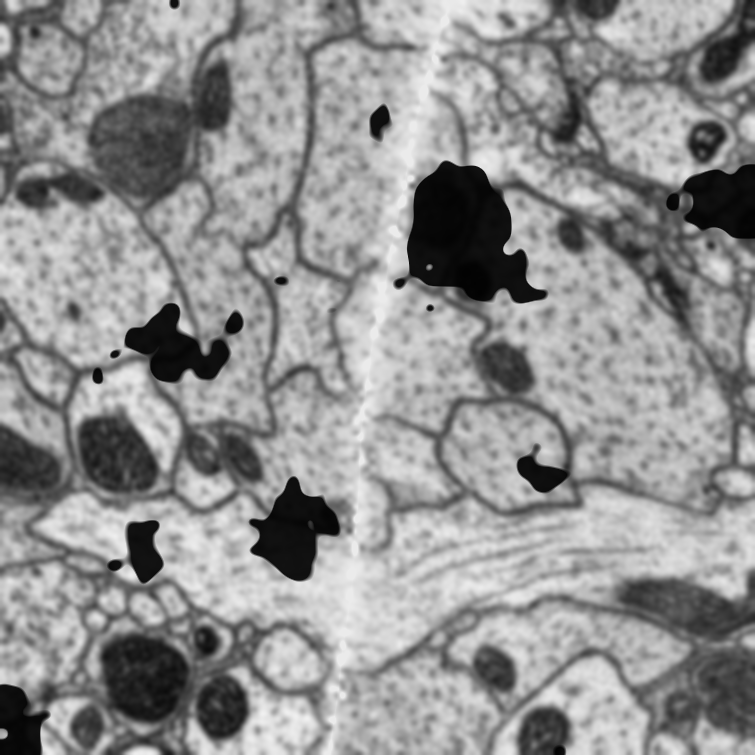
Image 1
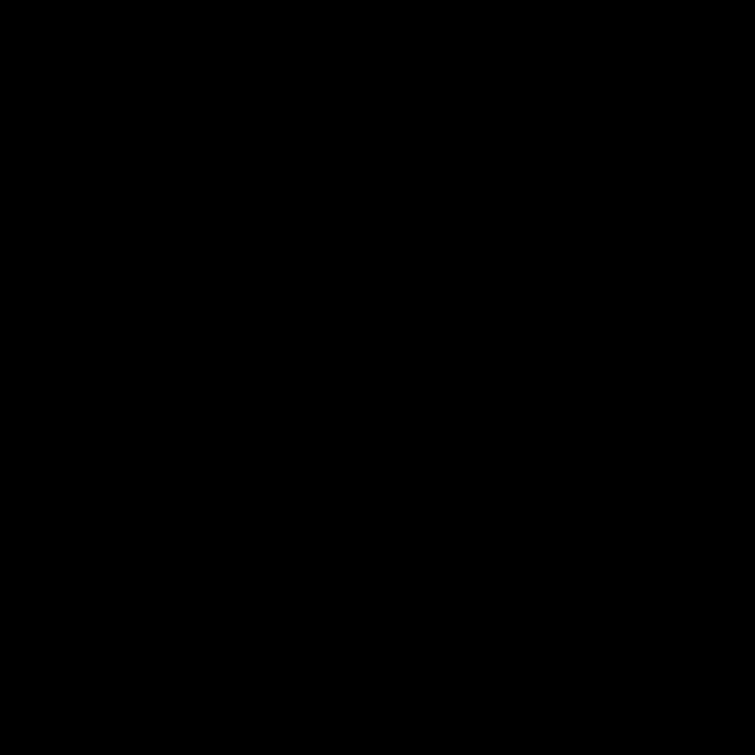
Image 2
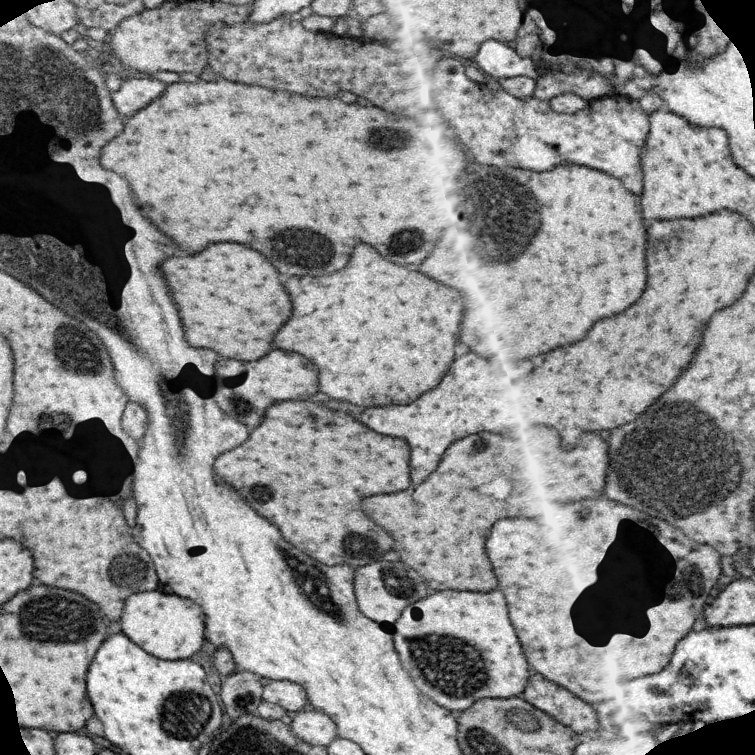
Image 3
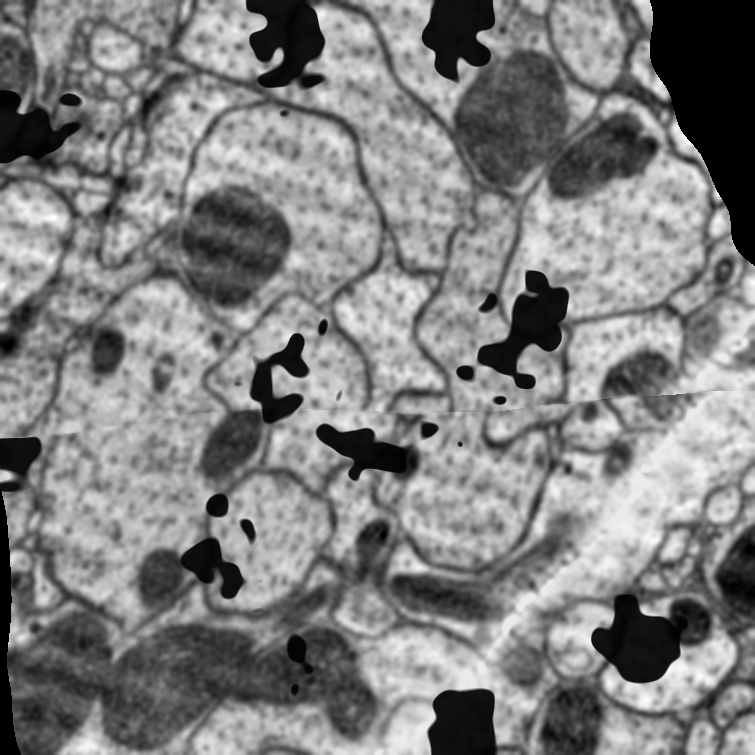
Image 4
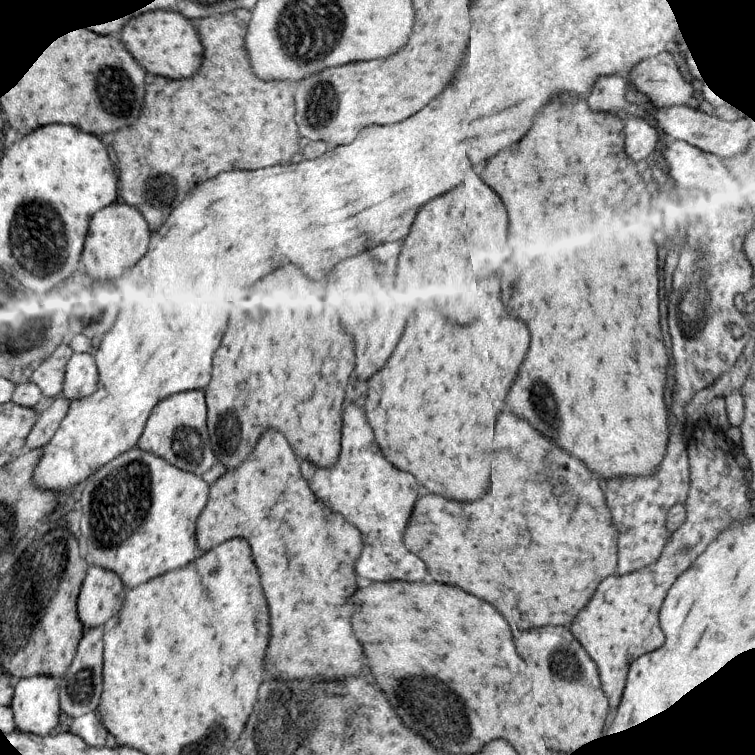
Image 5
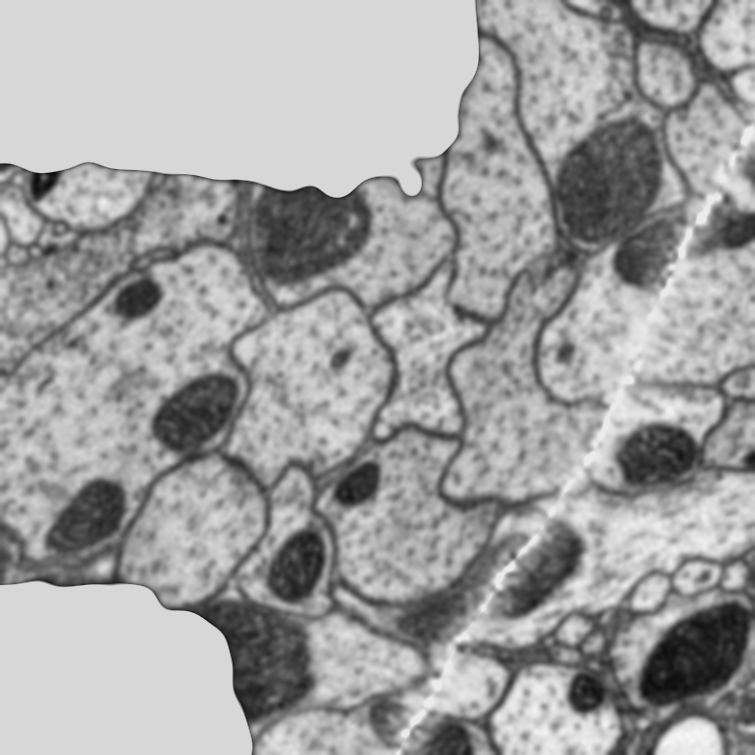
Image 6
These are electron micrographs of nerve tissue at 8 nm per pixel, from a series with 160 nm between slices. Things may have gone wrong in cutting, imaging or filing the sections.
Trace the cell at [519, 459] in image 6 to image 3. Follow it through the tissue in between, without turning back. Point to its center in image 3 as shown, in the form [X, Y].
[439, 528]

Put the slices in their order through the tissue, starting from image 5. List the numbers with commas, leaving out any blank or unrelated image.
5, 1, 3, 4, 6

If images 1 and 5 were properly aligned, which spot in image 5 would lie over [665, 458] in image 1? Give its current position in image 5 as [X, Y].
[568, 143]

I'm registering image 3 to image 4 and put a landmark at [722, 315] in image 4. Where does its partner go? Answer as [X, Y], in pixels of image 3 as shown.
[536, 734]

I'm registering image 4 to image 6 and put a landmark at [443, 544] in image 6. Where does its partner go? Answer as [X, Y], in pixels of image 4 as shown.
[502, 512]

